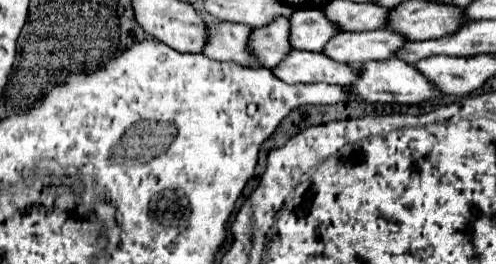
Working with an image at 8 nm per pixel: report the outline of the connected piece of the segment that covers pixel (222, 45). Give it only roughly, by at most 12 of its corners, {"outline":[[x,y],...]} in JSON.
{"outline":[[208,23],[202,53],[214,61],[258,67],[246,51],[250,27]]}

